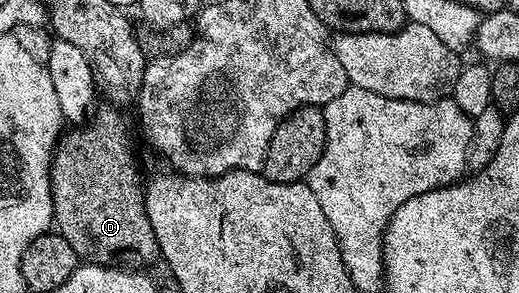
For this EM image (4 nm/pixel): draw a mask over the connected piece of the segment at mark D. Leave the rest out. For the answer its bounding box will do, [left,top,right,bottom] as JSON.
[51,102,160,269]

